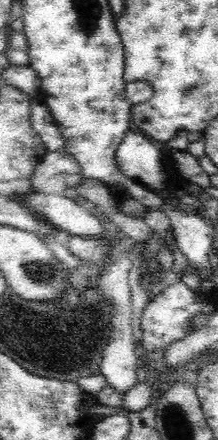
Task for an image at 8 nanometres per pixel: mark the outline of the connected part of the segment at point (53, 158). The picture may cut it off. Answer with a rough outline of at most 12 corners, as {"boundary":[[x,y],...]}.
{"boundary":[[65,150],[48,152],[29,178],[38,189],[54,175],[76,177],[81,166]]}

